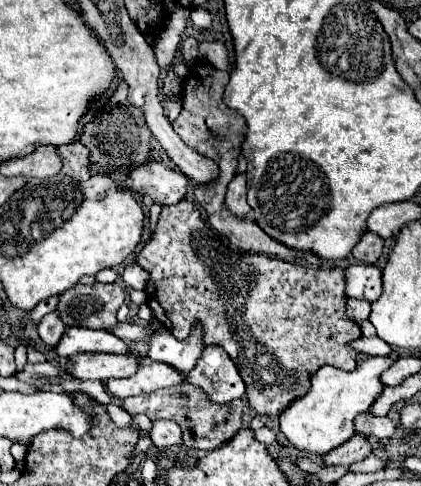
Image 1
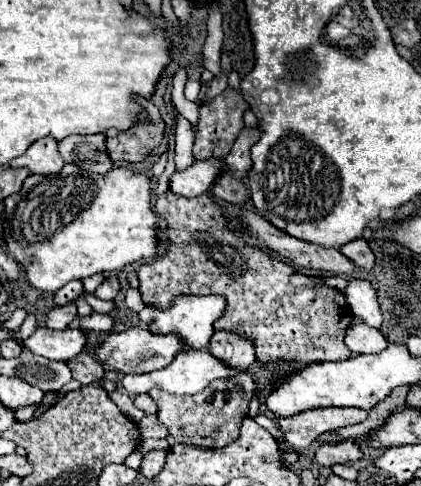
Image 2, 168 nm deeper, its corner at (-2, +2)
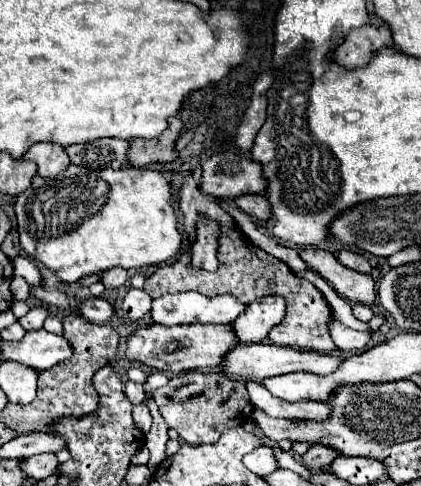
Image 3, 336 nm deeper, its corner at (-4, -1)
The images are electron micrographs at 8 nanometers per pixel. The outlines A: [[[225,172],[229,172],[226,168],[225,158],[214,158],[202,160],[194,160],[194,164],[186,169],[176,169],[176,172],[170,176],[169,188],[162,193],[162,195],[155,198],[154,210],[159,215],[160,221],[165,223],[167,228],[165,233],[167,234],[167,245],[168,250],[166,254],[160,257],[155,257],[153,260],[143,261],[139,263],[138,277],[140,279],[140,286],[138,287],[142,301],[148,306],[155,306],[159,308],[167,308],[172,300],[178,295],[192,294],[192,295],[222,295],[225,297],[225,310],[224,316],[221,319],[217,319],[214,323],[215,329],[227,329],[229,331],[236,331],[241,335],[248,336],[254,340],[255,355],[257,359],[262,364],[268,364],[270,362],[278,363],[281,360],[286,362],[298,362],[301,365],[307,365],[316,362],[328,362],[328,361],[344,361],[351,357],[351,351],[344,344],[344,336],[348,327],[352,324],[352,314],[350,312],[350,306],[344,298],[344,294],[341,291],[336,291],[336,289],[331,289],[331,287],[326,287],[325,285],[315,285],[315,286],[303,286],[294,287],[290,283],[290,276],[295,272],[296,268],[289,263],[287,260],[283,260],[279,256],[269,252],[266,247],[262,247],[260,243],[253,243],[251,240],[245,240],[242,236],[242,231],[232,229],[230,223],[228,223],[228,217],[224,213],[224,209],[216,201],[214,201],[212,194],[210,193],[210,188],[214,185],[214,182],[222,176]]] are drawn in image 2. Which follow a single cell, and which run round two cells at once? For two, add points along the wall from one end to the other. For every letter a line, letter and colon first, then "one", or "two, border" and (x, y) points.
A: two, border (169, 188), (186, 197), (209, 193)

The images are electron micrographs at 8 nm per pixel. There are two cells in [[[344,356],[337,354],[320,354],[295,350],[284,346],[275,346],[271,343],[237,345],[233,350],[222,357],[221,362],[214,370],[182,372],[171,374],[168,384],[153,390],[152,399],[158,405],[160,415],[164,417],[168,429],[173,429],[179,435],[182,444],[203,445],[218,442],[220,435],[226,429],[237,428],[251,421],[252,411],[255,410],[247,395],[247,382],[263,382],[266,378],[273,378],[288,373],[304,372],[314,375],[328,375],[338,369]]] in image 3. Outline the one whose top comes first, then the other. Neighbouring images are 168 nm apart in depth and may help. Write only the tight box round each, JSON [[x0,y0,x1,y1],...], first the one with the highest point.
[[215,343,344,382],[152,369,255,444]]

